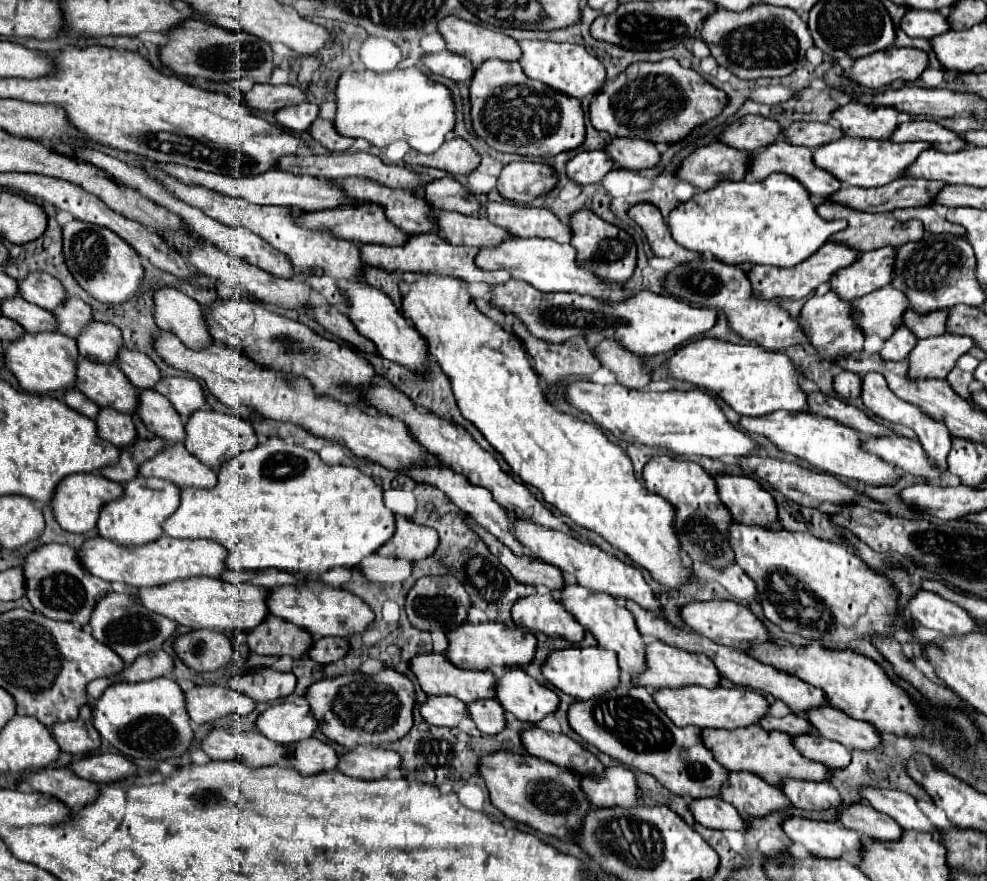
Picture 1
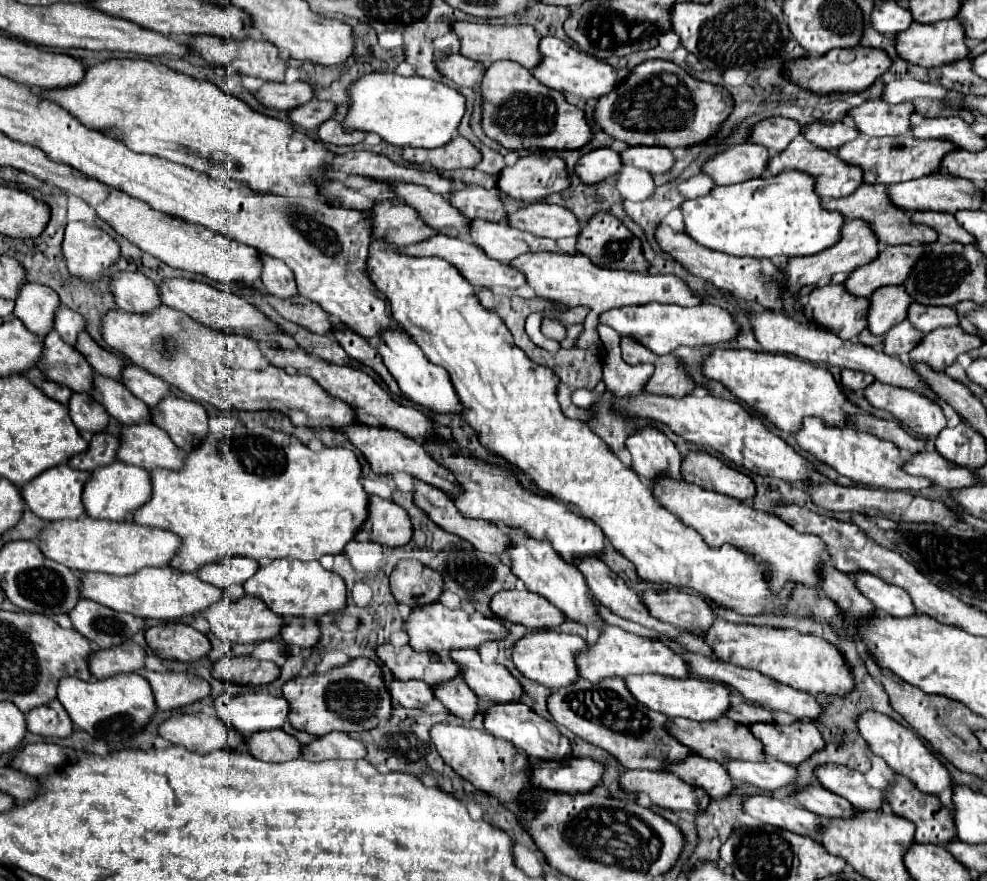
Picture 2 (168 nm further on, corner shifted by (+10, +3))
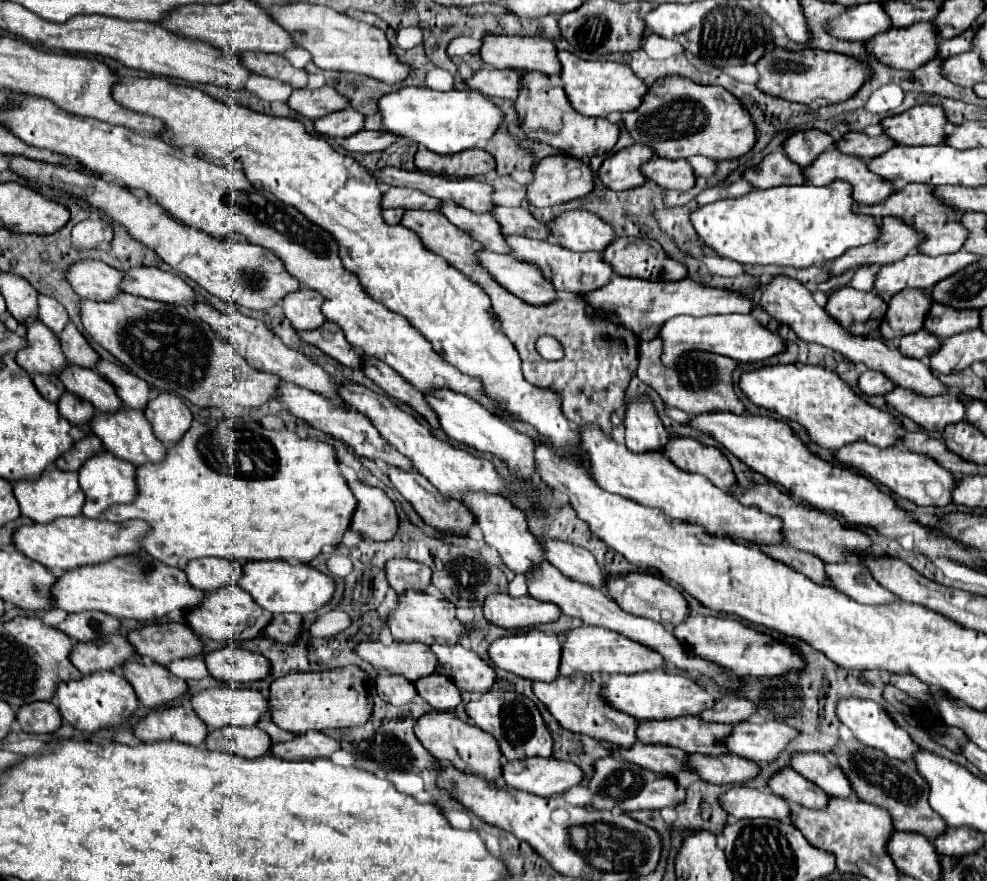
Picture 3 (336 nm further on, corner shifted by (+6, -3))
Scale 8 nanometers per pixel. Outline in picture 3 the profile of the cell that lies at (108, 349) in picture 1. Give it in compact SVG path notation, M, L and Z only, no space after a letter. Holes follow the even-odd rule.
M40 295L38 297L38 305L40 305L40 321L50 327L54 333L64 331L64 327L68 325L68 311L64 311L64 307L60 303L56 303L56 299Z

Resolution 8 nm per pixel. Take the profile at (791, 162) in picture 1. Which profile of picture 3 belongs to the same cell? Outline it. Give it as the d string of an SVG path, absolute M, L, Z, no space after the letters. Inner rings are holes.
M828 147L824 155L816 157L816 163L802 167L802 171L804 171L804 183L826 185L834 179L850 183L852 199L858 205L874 205L894 193L894 185L868 171L864 159L844 155L834 147Z

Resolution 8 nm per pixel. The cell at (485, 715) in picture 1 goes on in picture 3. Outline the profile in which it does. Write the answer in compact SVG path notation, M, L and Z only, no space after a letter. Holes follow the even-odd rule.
M434 673L418 679L414 685L418 689L418 695L424 697L436 711L454 713L456 707L462 703L460 689L446 675Z

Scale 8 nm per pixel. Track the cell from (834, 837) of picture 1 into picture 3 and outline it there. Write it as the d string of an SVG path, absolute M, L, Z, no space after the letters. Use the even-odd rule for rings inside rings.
M734 785L720 799L722 807L736 819L790 819L790 805L770 791Z

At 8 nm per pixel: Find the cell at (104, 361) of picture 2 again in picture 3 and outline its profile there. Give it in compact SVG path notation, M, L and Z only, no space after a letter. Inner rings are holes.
M70 321L66 325L66 329L58 335L60 343L62 343L62 351L68 359L68 363L72 365L80 365L86 369L96 369L96 363L100 361L98 353L88 345L88 341L84 339L84 335L74 327L74 323Z

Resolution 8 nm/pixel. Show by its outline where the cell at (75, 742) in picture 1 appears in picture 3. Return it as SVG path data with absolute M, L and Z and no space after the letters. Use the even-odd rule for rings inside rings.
M36 701L20 707L16 719L24 733L56 733L62 725L62 715L52 701Z

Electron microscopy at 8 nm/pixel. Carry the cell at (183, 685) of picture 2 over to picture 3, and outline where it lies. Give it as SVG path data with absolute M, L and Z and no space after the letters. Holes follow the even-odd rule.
M126 661L122 671L144 707L162 709L188 693L188 683L158 663Z

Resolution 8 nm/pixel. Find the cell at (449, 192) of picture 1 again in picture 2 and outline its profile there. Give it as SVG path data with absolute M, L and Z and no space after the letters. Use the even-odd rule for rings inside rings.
M466 185L462 191L452 193L452 205L460 209L466 217L486 219L486 221L508 221L508 213L500 199L498 189L484 189L478 185Z

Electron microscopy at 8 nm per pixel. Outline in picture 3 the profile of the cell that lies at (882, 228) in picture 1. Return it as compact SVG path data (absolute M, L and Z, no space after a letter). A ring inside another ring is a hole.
M908 183L902 189L894 191L884 203L878 205L856 205L856 211L862 211L862 215L872 215L876 219L882 219L886 215L890 217L898 217L904 219L904 223L908 223L912 229L920 231L924 235L918 251L926 253L926 255L944 255L944 253L952 253L952 251L960 251L964 241L966 241L966 229L958 223L958 215L954 209L946 207L944 203L940 203L934 195L932 195L932 187L928 185L920 185L920 183Z

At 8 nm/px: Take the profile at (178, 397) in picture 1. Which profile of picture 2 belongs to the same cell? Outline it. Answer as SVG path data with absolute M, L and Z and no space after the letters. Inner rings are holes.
M130 363L122 369L122 383L134 397L144 401L148 407L156 405L170 393L170 385L164 385L164 381L160 381L158 377L152 377L150 373L144 373L144 369Z

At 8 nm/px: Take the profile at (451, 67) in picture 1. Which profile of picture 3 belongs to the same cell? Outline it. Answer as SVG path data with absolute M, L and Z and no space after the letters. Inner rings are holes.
M482 67L472 73L470 79L464 83L472 91L480 91L486 97L498 97L498 99L510 99L514 101L518 95L518 79L520 73L516 69L494 69L494 67Z

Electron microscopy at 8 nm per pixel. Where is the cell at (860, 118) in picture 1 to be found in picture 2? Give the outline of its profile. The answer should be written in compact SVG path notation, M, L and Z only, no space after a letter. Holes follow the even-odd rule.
M880 99L864 101L850 111L858 131L868 137L896 137L910 131L910 115L914 113L912 103L890 105Z

